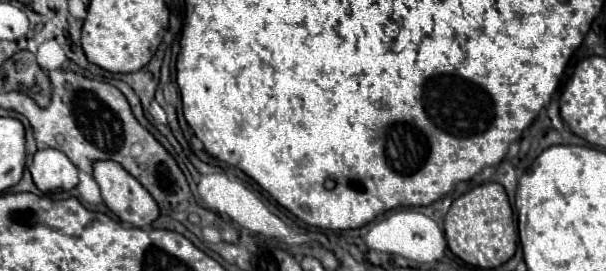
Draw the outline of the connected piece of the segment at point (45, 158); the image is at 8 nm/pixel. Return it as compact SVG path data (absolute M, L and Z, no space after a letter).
M41 149L35 153L29 167L33 181L41 193L49 191L69 191L79 183L79 169L69 161L69 157L57 149Z

